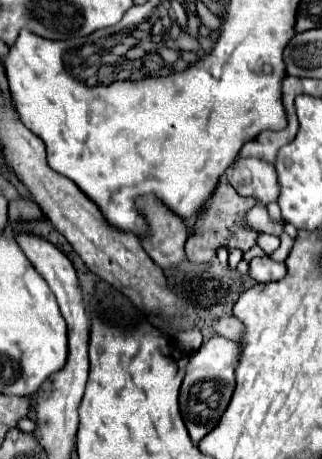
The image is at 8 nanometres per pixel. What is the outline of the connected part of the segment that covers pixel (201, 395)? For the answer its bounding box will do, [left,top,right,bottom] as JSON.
[180,335,240,443]

